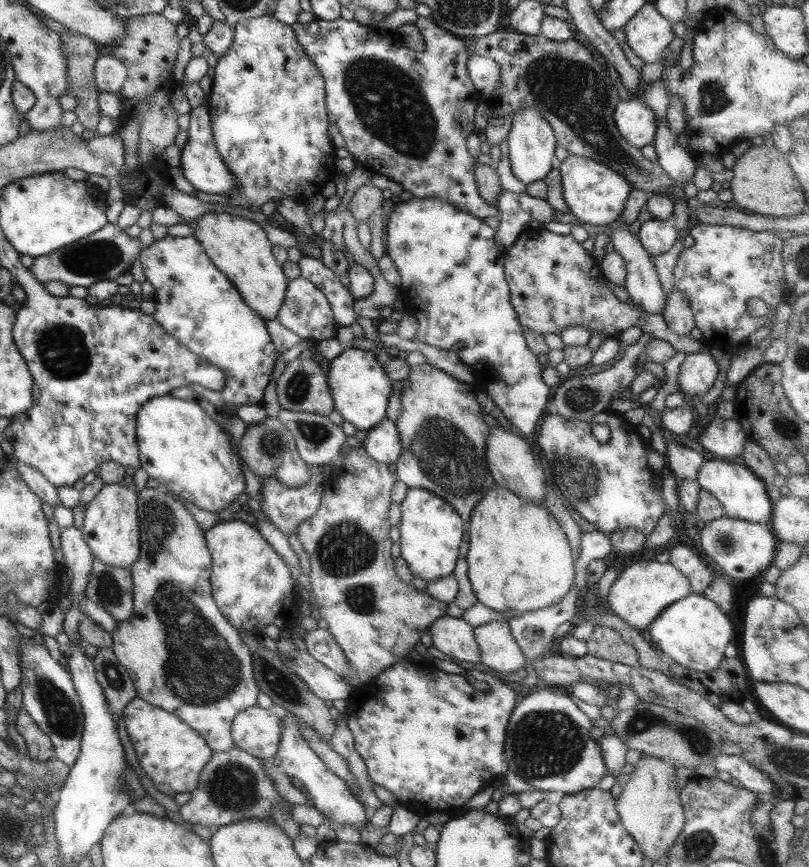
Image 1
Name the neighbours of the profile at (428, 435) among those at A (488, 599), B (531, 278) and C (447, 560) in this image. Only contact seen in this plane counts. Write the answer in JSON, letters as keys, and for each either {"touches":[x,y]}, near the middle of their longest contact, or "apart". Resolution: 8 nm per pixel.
{"A":{"touches":[470,516]},"B":"apart","C":{"touches":[451,507]}}

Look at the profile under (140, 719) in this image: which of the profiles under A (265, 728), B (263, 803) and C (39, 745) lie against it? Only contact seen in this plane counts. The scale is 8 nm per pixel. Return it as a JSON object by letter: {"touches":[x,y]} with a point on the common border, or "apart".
{"A":"apart","B":{"touches":[200,771]},"C":"apart"}

